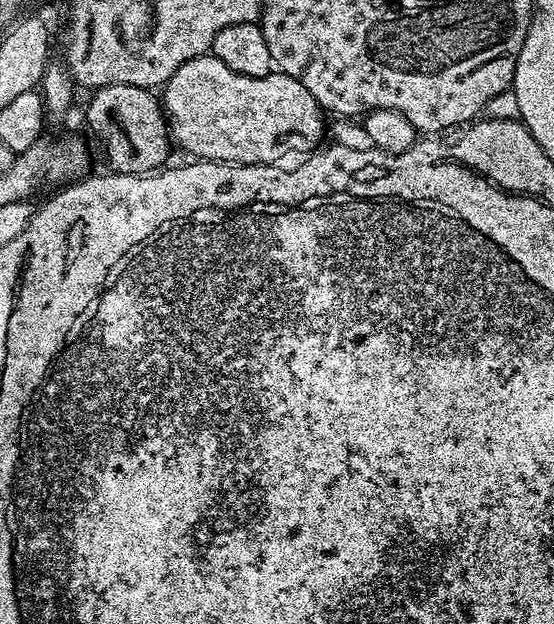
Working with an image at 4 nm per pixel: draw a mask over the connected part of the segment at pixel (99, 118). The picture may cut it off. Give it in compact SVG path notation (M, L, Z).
M107 85L95 90L91 96L88 101L88 129L100 140L111 172L143 175L157 172L169 164L168 152L174 149L174 142L168 131L168 118L164 115L161 98L153 90L133 85Z

